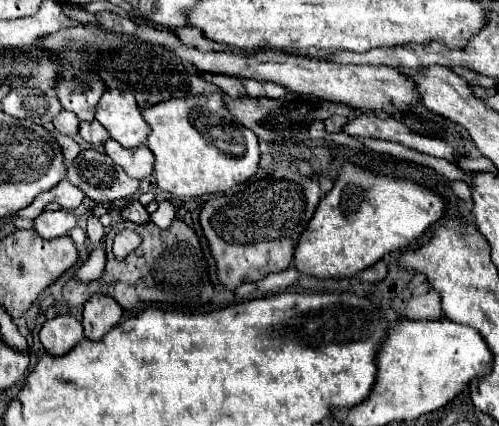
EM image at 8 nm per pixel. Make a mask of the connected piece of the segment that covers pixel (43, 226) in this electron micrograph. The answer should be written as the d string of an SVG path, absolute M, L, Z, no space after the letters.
M44 210L40 216L34 218L34 232L40 236L40 238L58 238L58 236L64 236L64 234L70 234L70 230L76 226L76 218L66 212L66 210L56 210L56 212L50 212L50 210Z

